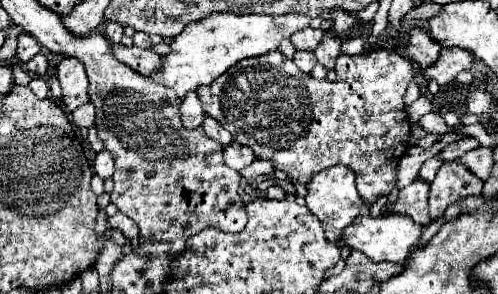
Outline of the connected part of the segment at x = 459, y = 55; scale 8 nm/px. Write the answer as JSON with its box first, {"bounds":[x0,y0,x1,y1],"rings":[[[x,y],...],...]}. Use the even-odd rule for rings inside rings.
{"bounds":[421,48,473,86],"rings":[[[441,48],[437,62],[427,68],[421,68],[421,76],[429,80],[437,80],[439,86],[445,86],[455,80],[455,76],[463,70],[469,70],[473,56],[461,48]]]}

